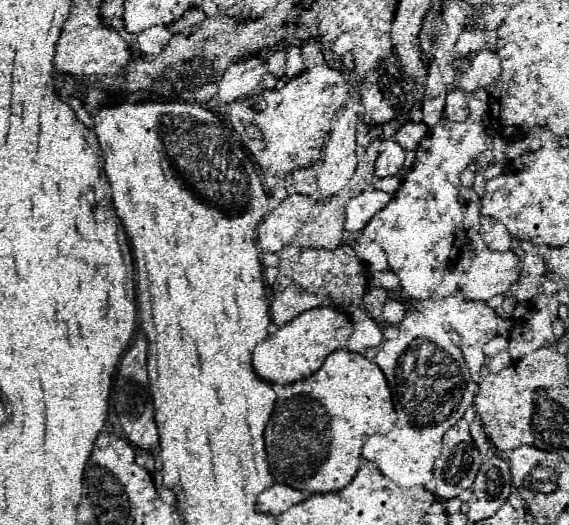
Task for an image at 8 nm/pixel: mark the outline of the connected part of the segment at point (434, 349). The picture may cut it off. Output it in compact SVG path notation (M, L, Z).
M411 312L399 322L399 336L395 340L379 342L375 364L385 376L397 420L389 434L369 436L365 440L361 458L375 464L381 474L401 488L421 486L431 490L431 468L439 458L443 434L473 406L473 382L469 370L443 326L425 322L419 312Z

